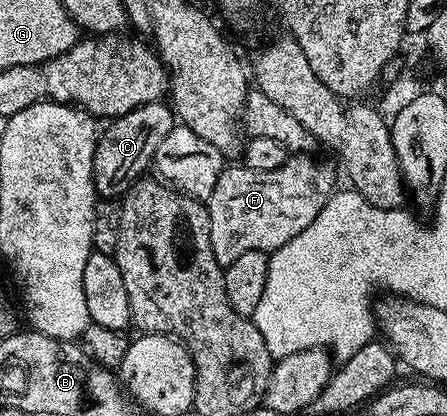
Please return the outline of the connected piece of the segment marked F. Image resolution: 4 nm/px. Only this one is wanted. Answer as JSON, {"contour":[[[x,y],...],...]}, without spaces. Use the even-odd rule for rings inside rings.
{"contour":[[[292,155],[282,167],[278,167],[274,171],[254,171],[240,163],[229,164],[221,171],[218,175],[218,183],[214,183],[214,191],[206,198],[208,214],[210,215],[210,243],[214,247],[214,255],[221,267],[227,267],[230,263],[234,263],[234,259],[238,259],[238,255],[243,255],[245,251],[262,251],[271,254],[273,251],[281,249],[286,243],[290,243],[290,239],[294,239],[302,231],[306,231],[306,227],[310,227],[310,223],[314,223],[318,211],[322,211],[322,207],[332,198],[332,194],[337,188],[335,171],[326,162],[315,161],[316,159],[312,155]]]}

